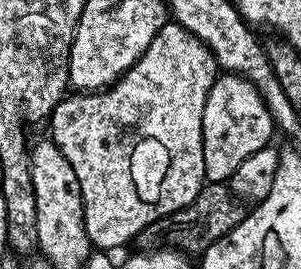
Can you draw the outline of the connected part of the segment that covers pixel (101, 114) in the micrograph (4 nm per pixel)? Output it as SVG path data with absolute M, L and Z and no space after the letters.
M166 22L151 38L151 46L147 46L145 53L108 89L100 92L86 92L84 94L69 94L60 100L51 117L53 143L63 150L63 158L71 162L71 170L75 170L75 178L79 178L79 190L83 198L83 218L85 229L89 235L89 243L97 250L114 250L129 244L148 224L161 220L164 216L172 217L183 206L187 206L199 194L199 190L206 184L205 163L203 162L203 110L207 102L207 94L211 86L217 81L219 69L217 60L211 54L209 47L195 34L191 34L182 24Z

